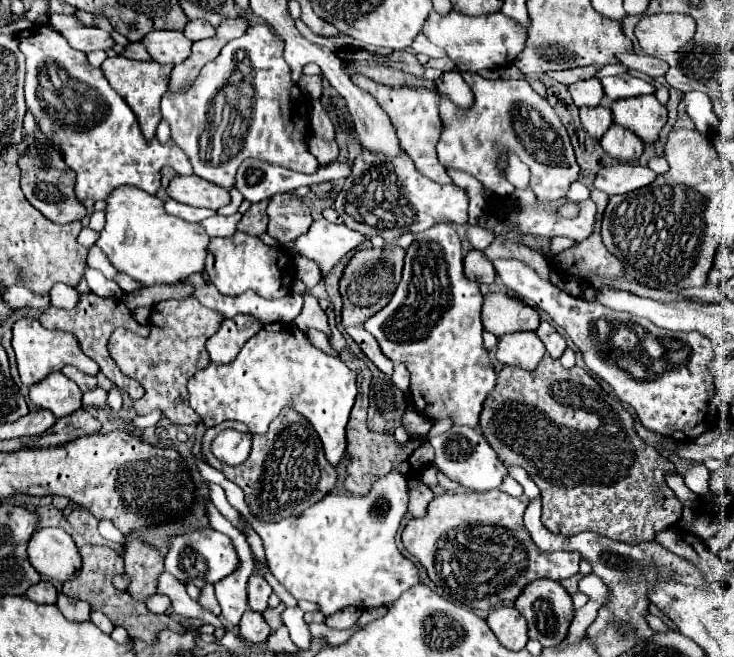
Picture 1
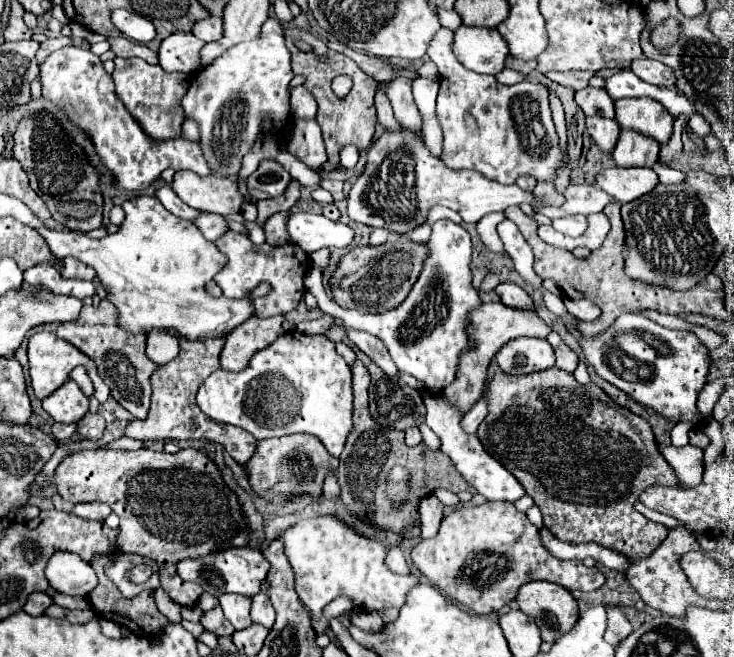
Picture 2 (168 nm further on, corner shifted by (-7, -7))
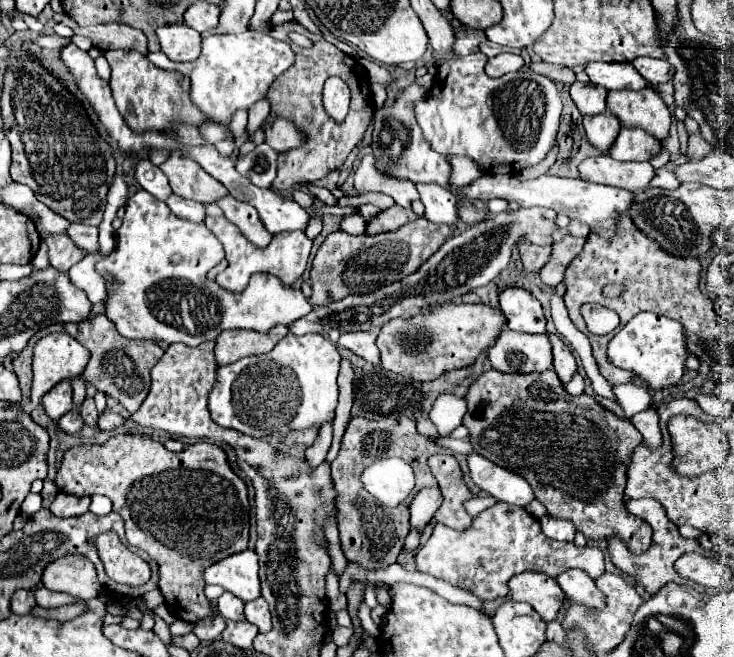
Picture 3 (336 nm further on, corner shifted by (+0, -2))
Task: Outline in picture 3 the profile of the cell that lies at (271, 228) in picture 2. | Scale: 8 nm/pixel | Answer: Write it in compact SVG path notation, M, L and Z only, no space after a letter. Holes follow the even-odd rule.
M224 197L218 201L218 207L224 211L226 219L232 221L244 235L246 239L256 245L256 247L266 247L272 239L272 233L266 231L264 223L260 223L258 211L242 201L236 201L234 197Z

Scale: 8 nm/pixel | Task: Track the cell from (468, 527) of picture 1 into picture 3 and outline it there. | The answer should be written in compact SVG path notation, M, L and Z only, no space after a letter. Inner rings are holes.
M496 503L472 521L472 527L466 531L454 531L446 525L434 525L434 531L424 547L416 553L418 571L430 573L438 579L448 581L450 585L462 587L476 595L478 599L492 601L506 597L508 579L524 571L540 571L550 577L558 577L568 569L582 569L592 579L604 575L604 553L598 547L574 547L574 543L562 543L548 539L540 523L528 515L522 507L510 503Z

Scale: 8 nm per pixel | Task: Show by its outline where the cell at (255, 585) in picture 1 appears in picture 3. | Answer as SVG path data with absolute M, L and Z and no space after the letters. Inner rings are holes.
M258 597L254 601L248 601L246 607L244 607L244 613L246 613L246 621L254 623L260 633L266 633L272 629L272 623L270 623L270 611L268 611L268 603Z

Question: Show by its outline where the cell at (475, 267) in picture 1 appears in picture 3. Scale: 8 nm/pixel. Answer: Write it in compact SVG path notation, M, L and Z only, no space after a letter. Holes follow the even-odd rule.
M506 287L500 293L500 309L508 317L508 329L524 333L546 333L540 301L522 287Z

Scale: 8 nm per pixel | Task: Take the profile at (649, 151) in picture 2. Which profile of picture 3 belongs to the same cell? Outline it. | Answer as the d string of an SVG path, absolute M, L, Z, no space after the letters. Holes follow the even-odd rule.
M622 127L608 155L620 161L648 161L662 149L662 143L642 129Z

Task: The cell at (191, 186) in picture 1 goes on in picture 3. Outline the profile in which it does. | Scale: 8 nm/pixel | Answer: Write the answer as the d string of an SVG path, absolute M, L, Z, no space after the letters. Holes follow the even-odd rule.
M172 153L166 159L166 163L160 165L160 169L168 177L172 191L184 199L192 199L192 201L200 201L202 205L208 205L228 195L228 189L220 181L216 181L192 159L182 157L180 153Z

